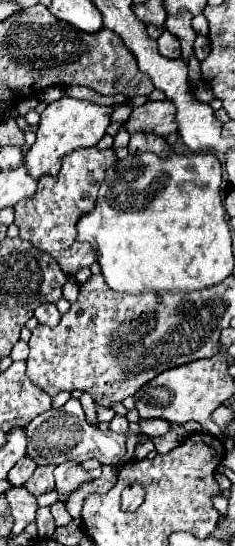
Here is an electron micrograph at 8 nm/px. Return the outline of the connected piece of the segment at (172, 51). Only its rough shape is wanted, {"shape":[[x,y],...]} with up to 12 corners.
{"shape":[[164,31],[158,53],[168,59],[180,57],[180,41]]}

